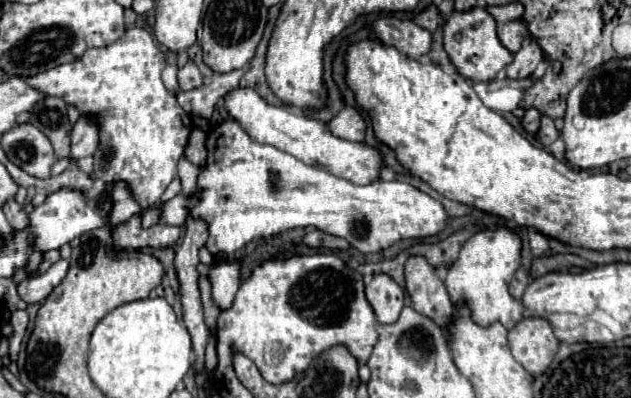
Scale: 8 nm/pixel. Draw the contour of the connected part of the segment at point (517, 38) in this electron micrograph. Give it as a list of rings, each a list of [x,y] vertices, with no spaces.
[[[508,21],[498,29],[498,39],[510,53],[516,53],[526,37],[528,37],[528,29],[522,21]]]

